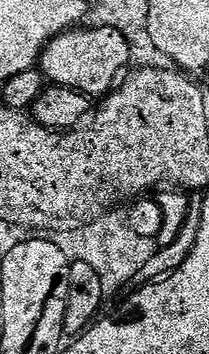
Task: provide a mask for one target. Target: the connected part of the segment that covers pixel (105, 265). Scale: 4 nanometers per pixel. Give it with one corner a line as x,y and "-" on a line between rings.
110,209
90,223
79,224
74,230
59,232
54,241
69,262
82,263
94,270
101,282
106,299
118,292
124,285
129,286
132,279
147,264
156,251
156,242
134,233
127,223
127,216
118,209

